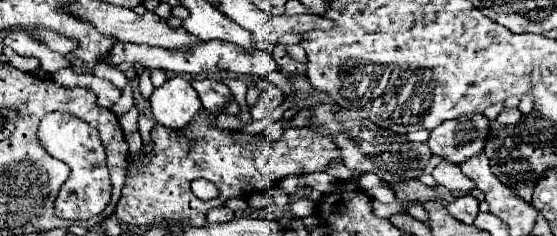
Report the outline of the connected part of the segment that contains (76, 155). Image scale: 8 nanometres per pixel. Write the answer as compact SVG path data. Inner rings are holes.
M50 112L40 122L38 138L42 146L48 150L48 154L66 162L72 168L70 178L60 188L54 206L56 214L68 220L88 220L92 216L98 216L108 206L112 196L110 174L106 168L106 152L100 142L98 130L70 112Z

